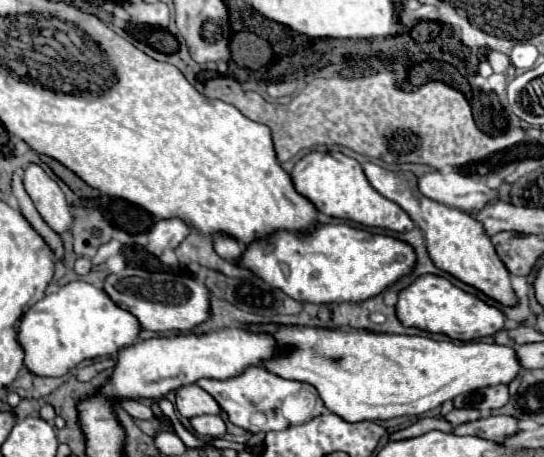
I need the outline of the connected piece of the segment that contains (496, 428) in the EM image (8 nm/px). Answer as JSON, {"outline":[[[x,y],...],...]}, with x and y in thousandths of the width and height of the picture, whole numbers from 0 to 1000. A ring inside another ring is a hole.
{"outline":[[[899,910],[881,915],[869,923],[855,923],[833,937],[833,950],[840,954],[877,954],[892,963],[925,963],[950,945],[950,919],[939,910]]]}

